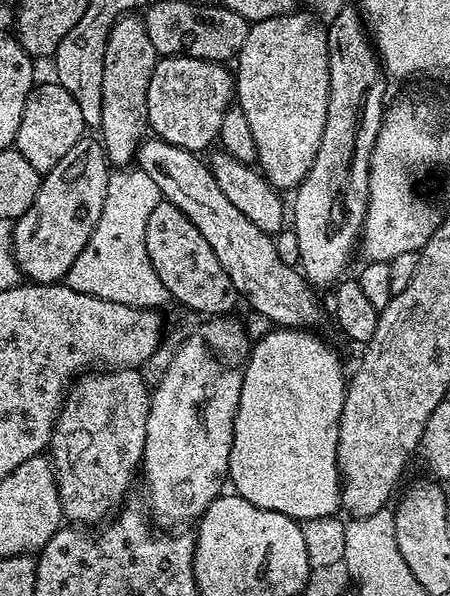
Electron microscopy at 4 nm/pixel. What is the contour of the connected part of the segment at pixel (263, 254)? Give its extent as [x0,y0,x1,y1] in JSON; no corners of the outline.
[135,135,318,328]

